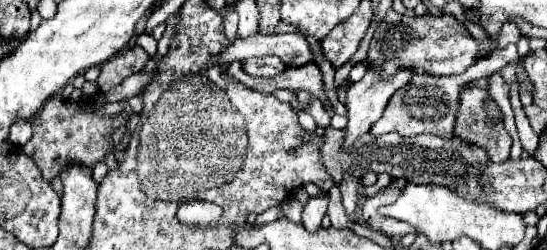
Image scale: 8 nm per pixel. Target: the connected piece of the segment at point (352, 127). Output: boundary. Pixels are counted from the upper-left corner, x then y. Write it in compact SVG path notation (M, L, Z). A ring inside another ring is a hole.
M367 70L367 74L349 86L345 96L345 108L347 108L347 128L345 128L345 142L341 150L349 150L353 142L369 132L373 122L377 122L389 102L389 98L409 82L411 70L401 70L395 74L395 78L381 80L375 72Z

